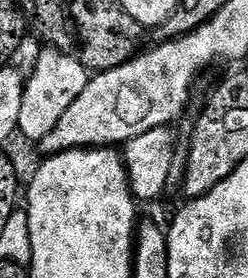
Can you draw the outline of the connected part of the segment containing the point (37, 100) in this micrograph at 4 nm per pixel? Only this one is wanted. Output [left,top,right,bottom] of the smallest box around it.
[19,47,91,142]

